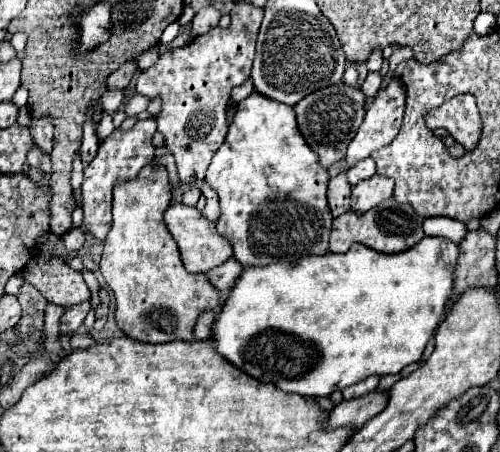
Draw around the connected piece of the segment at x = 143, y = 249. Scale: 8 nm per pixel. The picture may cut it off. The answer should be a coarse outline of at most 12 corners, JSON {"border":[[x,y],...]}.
{"border":[[156,161],[120,181],[100,271],[130,339],[192,341],[220,291],[184,269]]}

